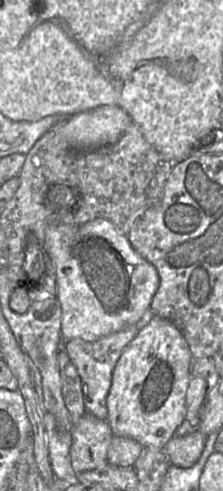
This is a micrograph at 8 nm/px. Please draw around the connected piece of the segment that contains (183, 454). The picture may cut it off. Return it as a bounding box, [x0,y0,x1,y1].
[163,430,207,468]

